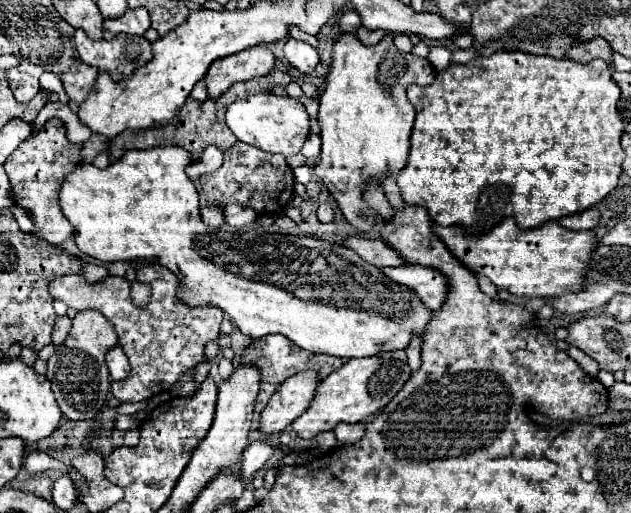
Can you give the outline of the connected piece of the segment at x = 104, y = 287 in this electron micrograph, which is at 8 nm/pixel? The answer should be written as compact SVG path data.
M160 264L138 268L136 280L150 286L150 300L144 308L140 308L132 302L132 296L130 296L132 284L122 276L106 276L104 280L90 284L82 274L66 274L66 276L58 276L50 284L50 294L54 298L66 302L66 306L72 306L74 310L84 310L84 308L96 308L98 310L100 308L100 312L114 324L114 330L118 334L118 344L122 346L124 354L130 360L130 374L124 380L112 380L112 384L110 384L112 396L118 398L120 402L142 402L142 400L152 398L154 394L170 390L190 368L204 362L206 360L204 346L218 338L222 314L224 314L224 312L220 312L220 308L212 308L212 306L200 308L200 306L188 306L186 302L182 302L178 298L178 288L182 286L180 280L176 278L174 272L168 272Z

